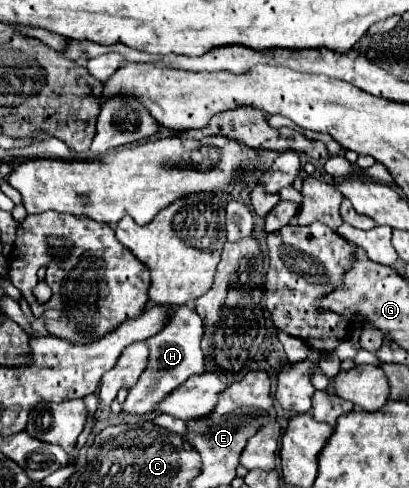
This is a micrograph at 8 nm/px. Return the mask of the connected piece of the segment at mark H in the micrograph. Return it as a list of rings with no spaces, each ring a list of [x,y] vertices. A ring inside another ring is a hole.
[[[190,306],[172,308],[164,328],[150,340],[146,340],[152,366],[146,368],[144,374],[138,378],[136,386],[128,390],[128,398],[122,404],[122,410],[126,414],[150,414],[156,410],[154,404],[160,402],[174,388],[178,388],[188,376],[204,372],[204,354],[200,348],[200,338],[202,338],[202,318],[198,318],[198,314]]]

